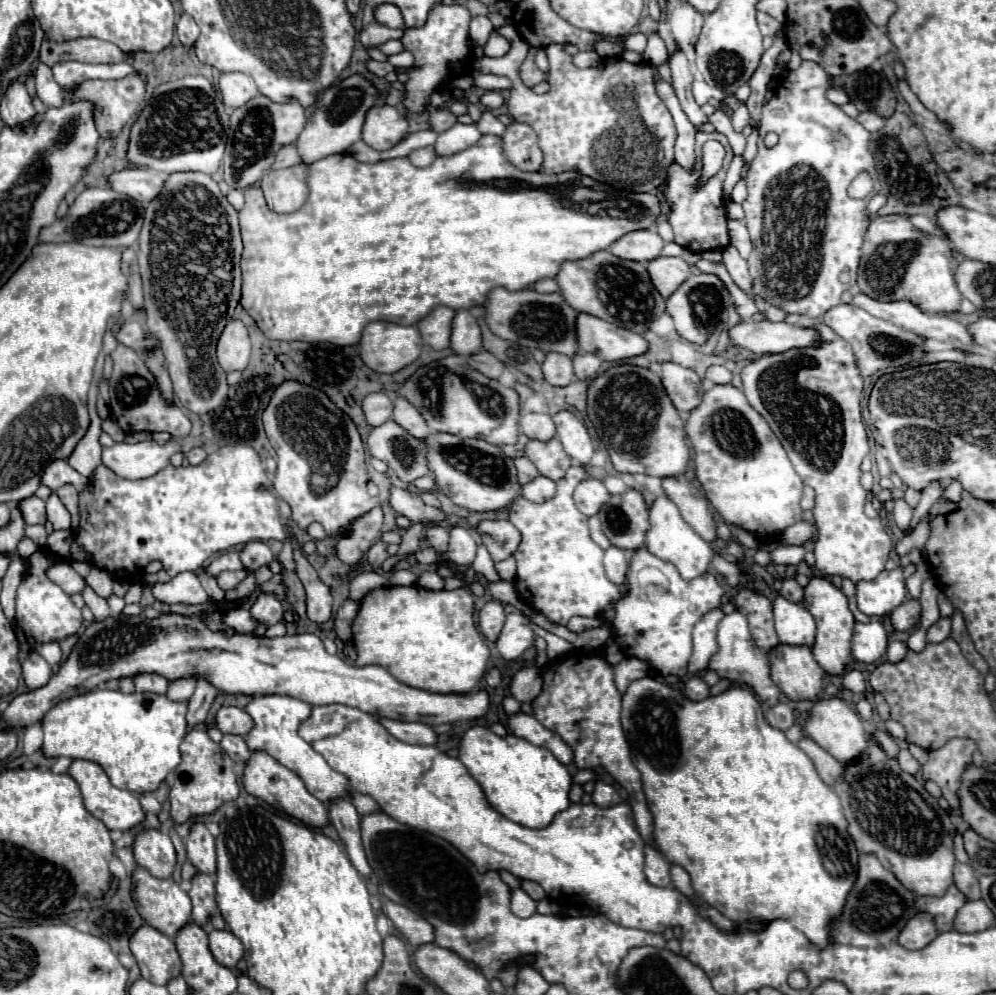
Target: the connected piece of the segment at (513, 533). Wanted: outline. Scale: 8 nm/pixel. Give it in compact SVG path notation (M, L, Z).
M482 520L476 530L494 562L512 556L522 542L522 534L510 520Z

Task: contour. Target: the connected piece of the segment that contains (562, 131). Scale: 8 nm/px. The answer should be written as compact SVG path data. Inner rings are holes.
M512 24L496 28L496 34L512 40L510 54L502 58L480 58L472 64L470 76L490 72L512 80L508 112L516 122L526 122L538 134L544 152L544 172L580 172L598 182L620 182L630 192L656 192L666 170L674 162L676 126L664 102L654 90L654 66L630 64L622 56L606 58L600 66L580 70L572 64L562 46L546 48L550 60L550 92L538 96L520 78L520 64L528 52L526 42Z

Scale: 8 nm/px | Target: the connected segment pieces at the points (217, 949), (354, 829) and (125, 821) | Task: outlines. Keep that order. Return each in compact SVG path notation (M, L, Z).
M212 930L210 952L214 954L214 958L218 958L218 962L222 962L222 966L234 968L244 954L244 946L230 930Z
M338 800L330 802L330 822L336 828L340 840L344 842L344 848L348 852L350 862L354 868L364 876L370 878L372 868L366 860L366 852L362 848L362 834L360 834L360 820L362 816L356 812L354 804L350 800Z
M72 760L72 766L68 768L68 774L78 782L86 810L90 814L94 814L94 818L102 820L108 830L124 832L124 830L130 830L144 820L144 810L140 808L140 802L138 802L136 794L132 794L128 790L114 788L100 764L90 762L90 760Z

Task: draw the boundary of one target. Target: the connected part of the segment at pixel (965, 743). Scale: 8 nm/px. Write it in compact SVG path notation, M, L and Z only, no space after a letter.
M952 738L946 746L938 750L930 750L928 762L922 766L924 780L934 780L940 788L944 798L948 800L950 808L958 808L956 790L960 786L962 770L972 762L972 752L976 744L966 738Z

